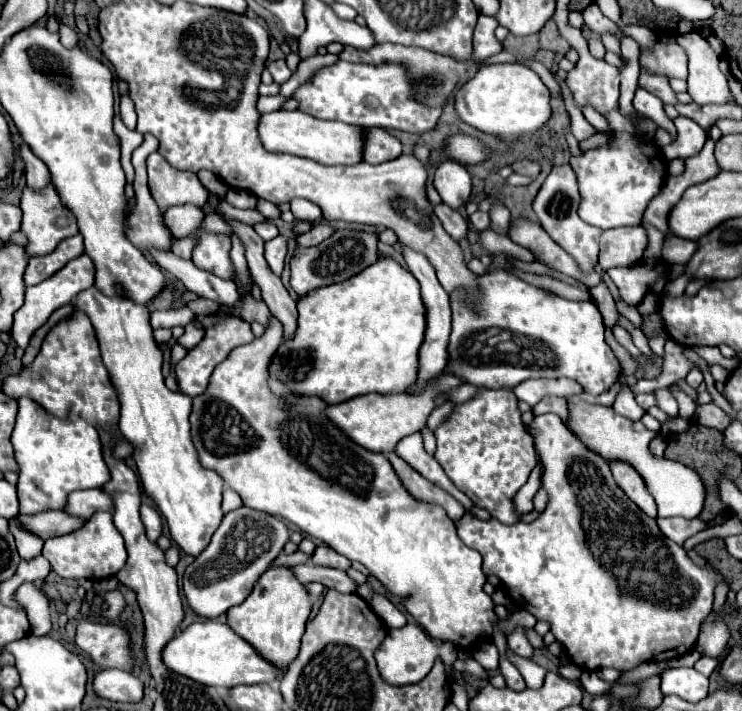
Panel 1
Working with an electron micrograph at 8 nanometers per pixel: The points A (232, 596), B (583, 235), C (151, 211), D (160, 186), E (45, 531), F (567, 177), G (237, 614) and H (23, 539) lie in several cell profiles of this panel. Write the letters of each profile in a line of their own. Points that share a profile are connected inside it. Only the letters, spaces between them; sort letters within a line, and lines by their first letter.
A
B F
C
D
E
G
H

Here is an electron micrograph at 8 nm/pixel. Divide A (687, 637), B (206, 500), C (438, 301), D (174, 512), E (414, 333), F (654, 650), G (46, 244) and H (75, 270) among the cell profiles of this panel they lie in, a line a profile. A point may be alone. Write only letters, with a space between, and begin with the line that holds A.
A F
B D
C
E
G
H

